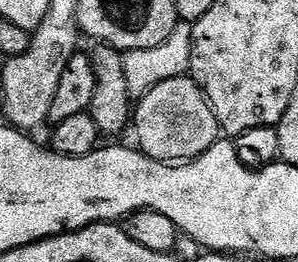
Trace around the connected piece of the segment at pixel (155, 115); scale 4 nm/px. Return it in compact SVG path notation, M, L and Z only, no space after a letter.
M191 77L167 79L145 93L134 107L134 131L135 127L139 150L161 161L196 159L213 147L222 135L212 106Z

